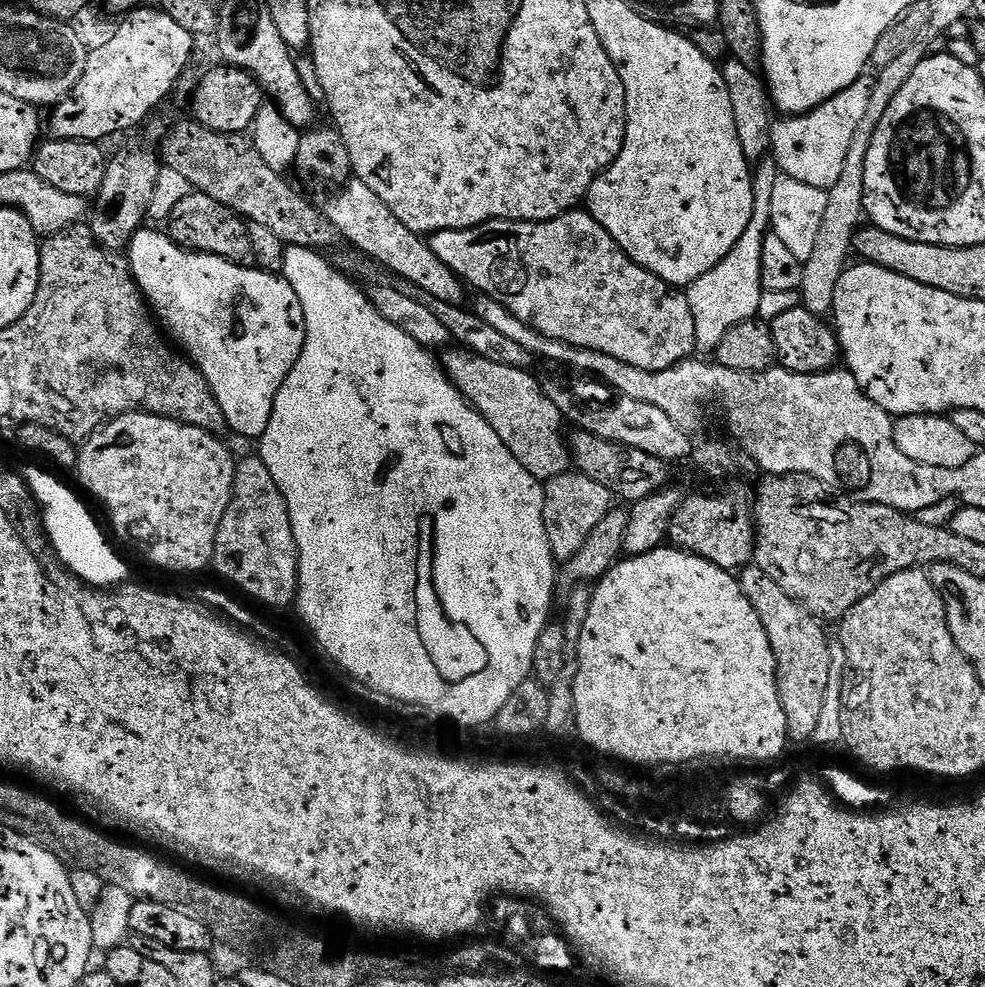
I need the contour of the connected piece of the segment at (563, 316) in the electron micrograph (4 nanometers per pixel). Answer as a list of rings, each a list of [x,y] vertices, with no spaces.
[[[587,210],[563,212],[561,216],[555,216],[553,220],[543,222],[534,220],[488,220],[485,224],[479,224],[476,228],[433,232],[430,236],[430,243],[434,254],[438,254],[438,258],[442,258],[442,262],[446,262],[446,266],[450,266],[450,270],[454,275],[459,276],[469,289],[477,288],[477,293],[498,301],[507,312],[514,314],[546,338],[557,340],[563,344],[573,344],[575,348],[585,348],[602,354],[610,354],[610,358],[618,358],[618,362],[626,362],[638,370],[646,370],[647,372],[661,372],[667,368],[673,368],[674,365],[681,364],[696,352],[694,314],[690,314],[687,295],[679,287],[667,284],[665,280],[660,280],[654,274],[647,272],[642,266],[634,263],[620,249],[618,242],[614,242],[612,235]]]

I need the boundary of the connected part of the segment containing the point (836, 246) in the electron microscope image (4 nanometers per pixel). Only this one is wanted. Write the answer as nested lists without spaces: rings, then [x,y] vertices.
[[[894,66],[886,67],[879,71],[879,78],[873,83],[869,105],[866,115],[862,118],[861,125],[855,131],[854,140],[851,142],[850,152],[847,155],[846,166],[838,182],[834,182],[832,188],[827,189],[828,201],[826,202],[826,214],[822,214],[822,227],[818,229],[818,242],[814,242],[814,254],[810,254],[808,260],[803,261],[804,277],[799,289],[802,297],[803,307],[808,308],[815,316],[827,317],[832,310],[834,302],[834,286],[838,286],[838,278],[844,269],[849,267],[850,259],[854,249],[852,239],[856,236],[857,228],[861,227],[864,210],[864,182],[865,182],[865,160],[866,151],[873,140],[874,130],[881,124],[889,109],[890,102],[894,100],[895,94],[908,80],[905,71],[896,72]]]

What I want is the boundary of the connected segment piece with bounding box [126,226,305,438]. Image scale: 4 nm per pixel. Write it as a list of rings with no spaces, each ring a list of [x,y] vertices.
[[[151,226],[132,235],[126,259],[159,323],[170,336],[172,331],[171,339],[177,340],[206,378],[222,406],[227,427],[240,436],[263,436],[278,390],[304,349],[304,315],[298,294],[283,275],[232,264],[222,256],[189,252],[174,243],[171,235],[163,236]]]

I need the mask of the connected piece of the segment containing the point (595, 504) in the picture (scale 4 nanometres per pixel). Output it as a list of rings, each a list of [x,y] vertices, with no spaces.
[[[569,470],[554,477],[544,484],[544,525],[546,538],[550,542],[552,558],[557,562],[567,562],[586,546],[586,540],[606,518],[606,514],[614,507],[614,497],[606,486],[594,482],[594,478],[586,478],[581,472]]]

